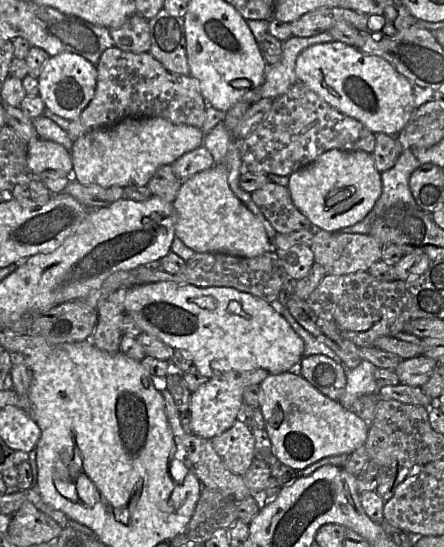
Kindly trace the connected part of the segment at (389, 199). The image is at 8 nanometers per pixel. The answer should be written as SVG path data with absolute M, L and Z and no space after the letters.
M402 150L396 163L381 173L382 192L372 210L360 222L336 232L369 234L374 221L386 210L398 203L417 206L409 188L409 179L420 162L409 150Z

